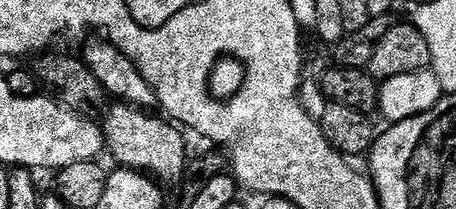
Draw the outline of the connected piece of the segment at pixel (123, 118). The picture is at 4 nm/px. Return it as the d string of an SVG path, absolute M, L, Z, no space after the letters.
M120 101L114 102L104 112L104 119L107 155L117 162L114 164L118 168L136 169L162 184L176 184L184 176L187 154L185 155L185 139L181 136L183 131L180 126L174 125L160 114L150 113L148 110Z

